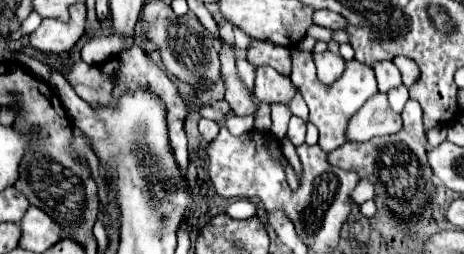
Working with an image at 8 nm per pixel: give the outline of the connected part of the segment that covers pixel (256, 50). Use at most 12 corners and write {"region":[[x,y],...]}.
{"region":[[252,40],[248,62],[290,76],[290,48]]}

